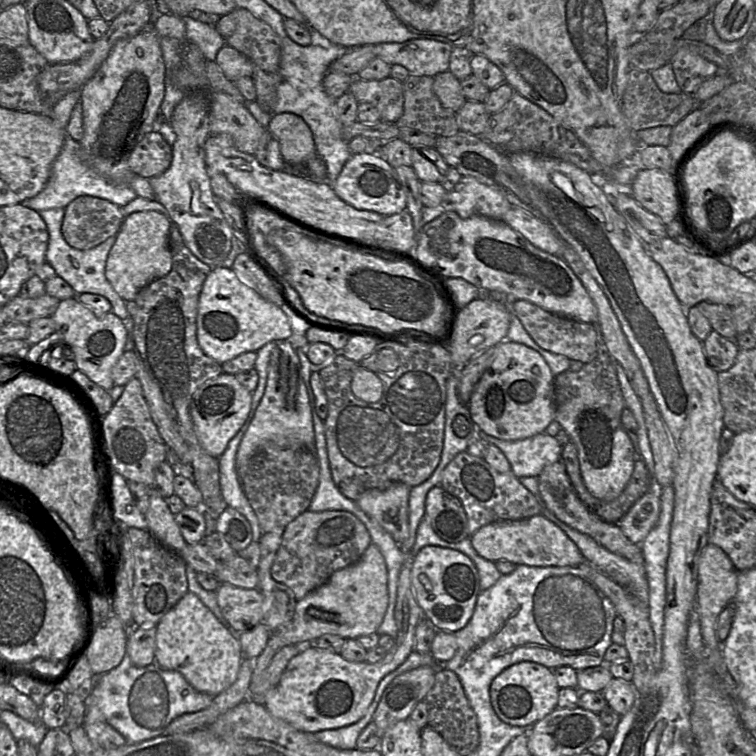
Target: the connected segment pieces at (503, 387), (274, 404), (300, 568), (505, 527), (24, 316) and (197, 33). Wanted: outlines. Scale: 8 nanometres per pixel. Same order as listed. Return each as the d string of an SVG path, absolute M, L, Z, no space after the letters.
M504 340L494 346L494 359L476 384L468 408L476 426L495 438L515 441L541 434L555 420L554 376L534 349Z
M288 340L273 342L276 342L276 346L270 355L265 392L237 450L237 472L238 468L244 467L265 444L275 444L281 448L307 448L315 452L315 434L309 397L296 349Z
M306 510L285 527L271 576L288 586L299 601L324 584L335 571L355 563L371 544L367 528L351 512Z
M542 515L527 519L500 521L480 527L470 536L475 551L486 560L507 560L533 567L577 567L587 563L566 533Z
M45 293L37 298L16 296L3 306L6 322L28 324L32 320L54 314L60 300Z
M190 16L181 17L186 27L185 42L196 44L206 60L214 61L218 51L226 44L214 26Z

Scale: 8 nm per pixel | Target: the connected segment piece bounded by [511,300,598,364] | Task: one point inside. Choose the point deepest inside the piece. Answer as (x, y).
(575, 340)

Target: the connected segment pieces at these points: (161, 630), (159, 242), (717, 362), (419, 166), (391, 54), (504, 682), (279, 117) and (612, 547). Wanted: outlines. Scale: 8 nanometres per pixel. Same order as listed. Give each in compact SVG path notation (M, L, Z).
M190 591L157 623L154 657L160 668L179 672L197 691L214 697L235 682L244 658L239 639Z
M156 211L134 212L124 218L105 265L107 280L123 300L135 300L142 288L170 272L172 268L169 249L171 223L167 215Z
M714 330L703 341L703 349L709 365L716 372L731 368L740 350L736 340L727 339Z
M411 147L412 168L421 182L440 183L445 179L449 166L435 148Z
M426 38L374 45L376 57L386 63L405 67L410 75L431 77L449 70L452 49L445 42Z
M523 661L508 667L493 679L490 701L495 713L503 722L512 726L532 727L558 707L559 689L550 668Z
M289 112L272 114L266 129L277 140L287 167L303 167L309 159L316 157L311 130L300 116Z
M562 460L547 465L538 475L539 494L544 505L560 521L580 533L593 538L599 545L628 561L644 566L644 557L639 544L632 543L621 531L618 525L603 521L592 513L580 500L566 473Z

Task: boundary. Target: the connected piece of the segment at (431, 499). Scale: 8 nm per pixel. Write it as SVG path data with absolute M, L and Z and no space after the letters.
M440 485L428 491L424 517L444 541L457 543L469 537L467 517L461 501Z

